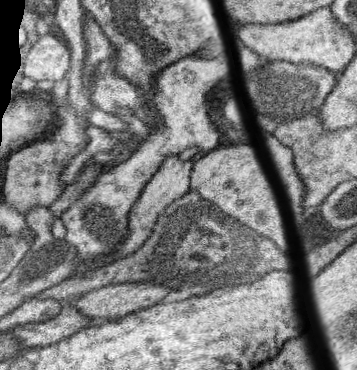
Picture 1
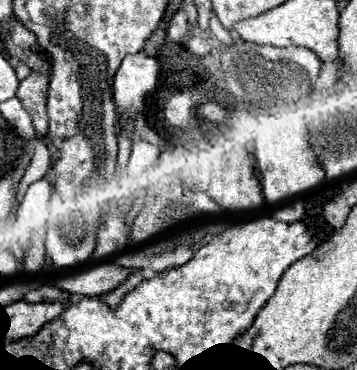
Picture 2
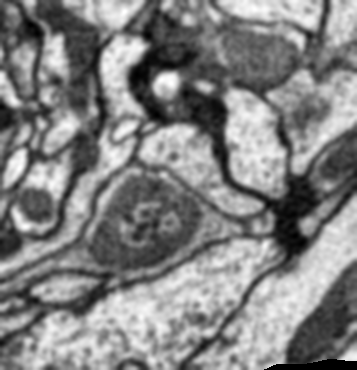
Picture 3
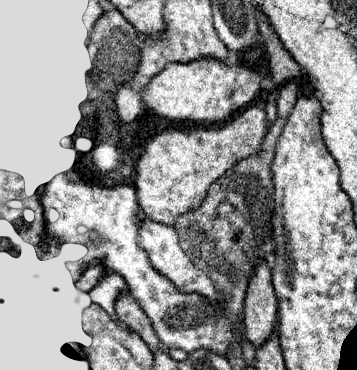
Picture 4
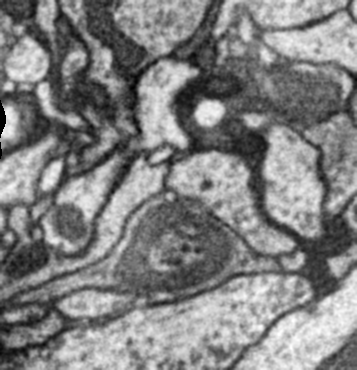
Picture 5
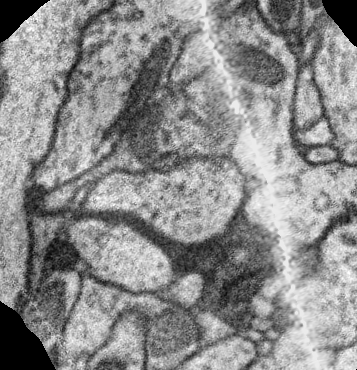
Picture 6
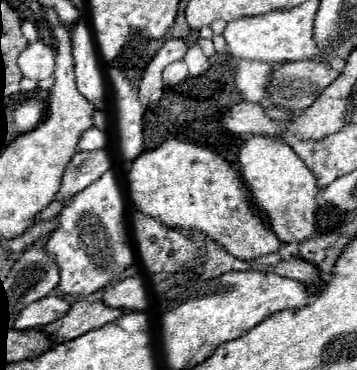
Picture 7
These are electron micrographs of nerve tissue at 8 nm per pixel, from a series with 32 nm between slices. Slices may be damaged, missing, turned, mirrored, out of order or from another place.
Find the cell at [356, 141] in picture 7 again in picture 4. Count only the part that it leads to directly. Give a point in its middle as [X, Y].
[188, 35]

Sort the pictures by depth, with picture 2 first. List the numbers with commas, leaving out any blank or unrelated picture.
2, 3, 5, 1, 4, 6, 7

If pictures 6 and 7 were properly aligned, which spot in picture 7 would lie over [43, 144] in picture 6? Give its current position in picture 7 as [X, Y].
[273, 320]

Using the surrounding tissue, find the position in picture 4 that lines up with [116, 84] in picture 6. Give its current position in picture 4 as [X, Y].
[308, 224]

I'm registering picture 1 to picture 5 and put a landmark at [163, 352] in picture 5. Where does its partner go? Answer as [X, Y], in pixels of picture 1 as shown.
[203, 345]

